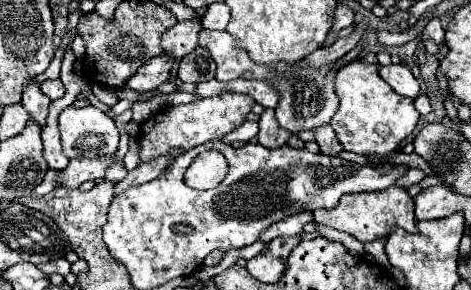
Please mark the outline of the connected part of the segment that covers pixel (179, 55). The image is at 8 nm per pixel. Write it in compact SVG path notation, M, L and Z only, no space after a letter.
M198 21L176 23L162 35L160 45L164 47L164 51L174 55L175 60L178 61L196 49L200 29L202 29L202 25Z

